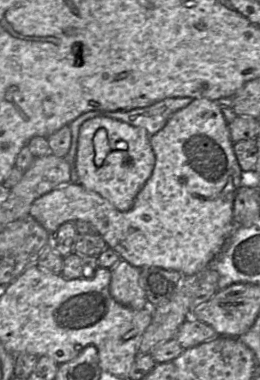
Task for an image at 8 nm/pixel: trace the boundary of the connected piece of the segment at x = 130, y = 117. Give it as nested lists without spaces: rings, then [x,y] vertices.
[[[190,97],[166,98],[145,108],[136,108],[130,111],[101,111],[94,110],[81,114],[69,126],[71,129],[71,146],[65,156],[70,171],[76,170],[76,154],[78,149],[79,131],[82,124],[92,118],[105,116],[128,123],[132,126],[144,128],[149,136],[156,134],[167,123],[170,116],[186,107],[193,101]]]

